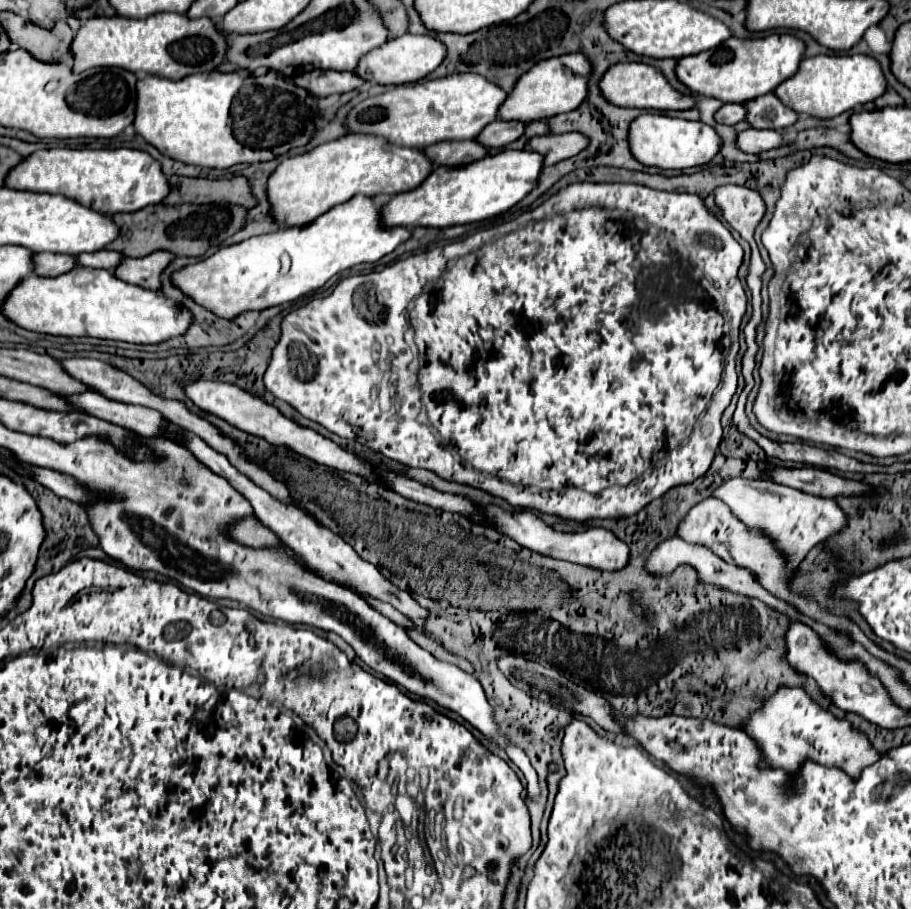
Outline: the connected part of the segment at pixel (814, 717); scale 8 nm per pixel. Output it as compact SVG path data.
M779 687L779 691L765 703L765 707L751 715L749 723L745 723L745 731L761 745L769 765L783 767L787 771L797 771L797 763L813 759L827 767L837 765L849 771L851 777L857 777L861 775L863 767L879 759L879 753L869 745L863 733L855 731L849 721L837 719L813 703L803 687Z

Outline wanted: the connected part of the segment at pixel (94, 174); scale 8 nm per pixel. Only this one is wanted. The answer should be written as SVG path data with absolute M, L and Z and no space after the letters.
M47 149L35 151L19 163L7 177L7 187L61 193L101 213L131 213L147 205L157 205L169 195L169 179L161 163L137 149Z

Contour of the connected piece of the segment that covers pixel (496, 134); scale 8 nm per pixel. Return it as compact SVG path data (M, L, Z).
M495 121L493 125L489 123L487 129L481 131L481 135L477 139L481 139L481 143L485 143L485 147L503 147L511 141L517 141L523 133L525 133L527 123L523 121Z

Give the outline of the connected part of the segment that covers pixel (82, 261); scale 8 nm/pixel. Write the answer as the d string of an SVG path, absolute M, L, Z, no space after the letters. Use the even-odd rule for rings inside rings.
M95 251L89 255L77 255L77 261L81 267L95 267L95 269L107 269L107 271L115 271L117 265L121 265L125 257L119 255L117 251Z

